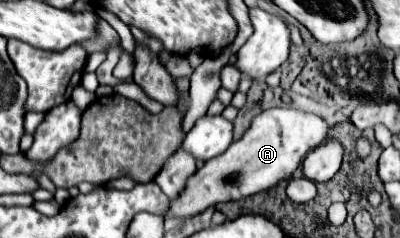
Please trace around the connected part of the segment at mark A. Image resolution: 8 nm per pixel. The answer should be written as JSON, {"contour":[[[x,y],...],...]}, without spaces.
{"contour":[[[274,107],[256,115],[252,119],[252,125],[238,141],[234,141],[220,157],[206,161],[202,169],[198,169],[190,177],[186,191],[176,201],[172,201],[168,215],[190,217],[216,203],[238,201],[276,187],[280,181],[292,177],[296,167],[302,165],[304,157],[312,149],[328,141],[330,127],[332,125],[328,125],[320,115],[298,111],[292,107]]]}

